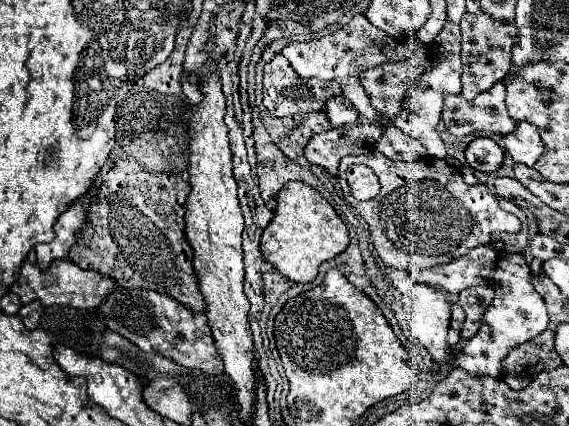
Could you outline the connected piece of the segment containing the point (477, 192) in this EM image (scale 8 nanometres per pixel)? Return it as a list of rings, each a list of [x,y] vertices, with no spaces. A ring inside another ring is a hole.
[[[375,152],[375,174],[381,182],[381,192],[369,202],[355,200],[347,180],[341,176],[339,176],[339,184],[343,182],[345,185],[343,188],[345,200],[349,200],[349,204],[369,224],[373,246],[375,246],[377,254],[381,256],[381,260],[391,268],[409,270],[409,268],[419,268],[419,266],[433,268],[439,264],[447,264],[451,260],[465,256],[471,248],[491,242],[493,232],[517,232],[521,228],[519,218],[503,212],[499,208],[497,196],[493,196],[485,184],[467,186],[461,178],[461,172],[443,160],[425,158],[425,160],[417,160],[417,162],[391,162],[383,154]]]

